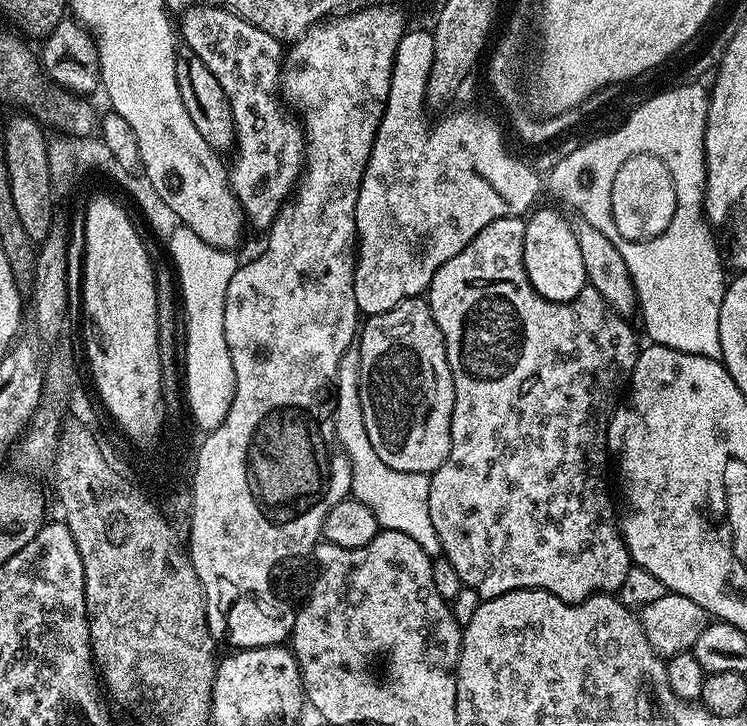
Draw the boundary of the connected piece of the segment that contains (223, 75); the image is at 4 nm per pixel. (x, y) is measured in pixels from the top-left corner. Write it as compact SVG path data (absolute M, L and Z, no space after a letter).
M196 2L185 9L178 20L178 36L183 47L194 50L194 54L202 58L206 70L210 70L210 74L218 78L218 86L222 86L226 94L236 135L234 151L231 153L232 164L230 160L230 167L227 169L228 184L244 211L245 221L251 227L253 224L256 228L267 230L276 221L281 208L289 203L300 173L304 170L304 129L301 121L292 120L291 111L288 113L280 109L280 70L284 63L285 45L266 34L266 30L258 30L258 26L238 18L238 14L227 12L224 8L216 8L211 2Z

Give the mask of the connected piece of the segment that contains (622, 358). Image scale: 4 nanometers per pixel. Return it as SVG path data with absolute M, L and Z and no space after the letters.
M507 216L506 218L498 218L494 222L490 222L482 229L473 240L465 246L458 254L454 254L454 258L450 258L450 262L446 262L434 274L434 278L428 283L426 299L434 322L438 326L438 330L442 330L442 338L446 346L446 358L450 362L450 374L454 378L454 410L452 411L452 425L450 426L450 454L446 458L446 462L442 462L442 466L437 472L431 473L432 481L430 482L430 522L434 522L434 530L438 530L438 538L440 539L440 550L443 559L450 562L450 566L454 566L454 570L458 570L458 578L461 585L470 590L474 590L480 596L481 601L493 600L495 596L501 596L507 592L513 592L519 588L541 588L550 594L554 594L558 598L562 598L567 604L576 604L580 600L584 600L588 596L597 594L616 594L619 593L622 582L626 578L626 574L632 569L633 562L628 557L628 551L624 545L624 537L620 534L618 527L618 512L612 509L612 496L608 493L608 480L604 477L604 467L610 464L610 453L608 451L608 422L612 419L614 409L618 404L618 397L621 395L622 389L627 385L638 355L638 343L636 344L636 336L632 333L632 328L628 325L629 321L625 317L620 316L607 304L602 298L602 294L598 294L598 290L594 290L591 286L586 286L579 292L570 302L559 304L553 300L542 298L534 290L534 286L530 282L530 278L526 274L526 266L524 265L524 226L526 220L524 216Z

